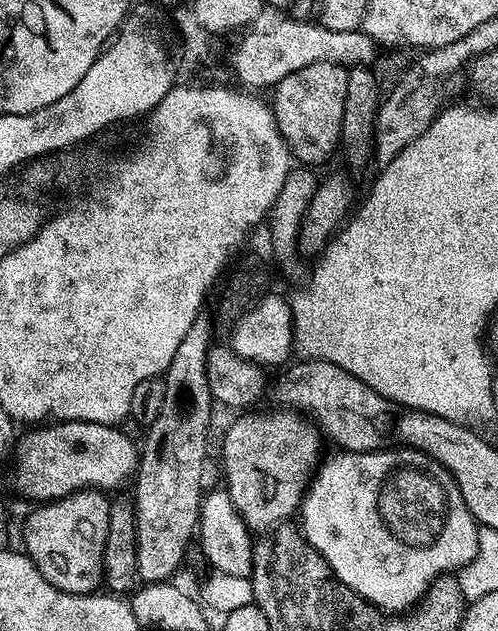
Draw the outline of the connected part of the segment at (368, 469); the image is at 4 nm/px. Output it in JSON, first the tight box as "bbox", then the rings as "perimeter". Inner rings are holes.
{"bbox":[299,446,481,614],"perimeter":[[[386,446],[376,448],[373,452],[337,450],[334,453],[334,456],[325,465],[322,463],[316,469],[315,475],[308,481],[307,491],[299,509],[299,517],[301,516],[299,531],[304,536],[305,541],[324,558],[337,580],[346,584],[351,590],[355,590],[357,596],[362,596],[364,600],[376,608],[380,608],[382,612],[404,614],[421,603],[429,587],[439,577],[456,573],[477,557],[481,550],[481,533],[477,520],[471,514],[467,502],[463,502],[463,494],[461,487],[457,485],[457,480],[435,457],[429,455],[428,452],[421,452],[418,448],[404,446]]]}

